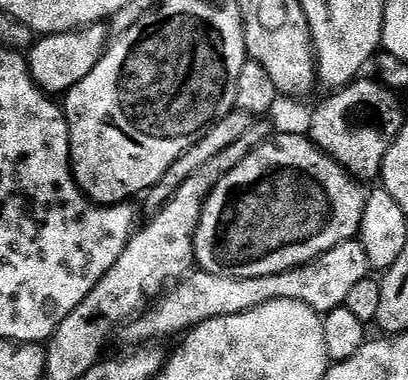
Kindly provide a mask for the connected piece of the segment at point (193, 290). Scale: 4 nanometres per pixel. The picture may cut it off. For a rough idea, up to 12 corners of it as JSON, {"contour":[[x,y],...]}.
{"contour":[[358,238],[264,278],[195,270],[121,329],[130,346],[277,300],[325,314],[367,280]]}

